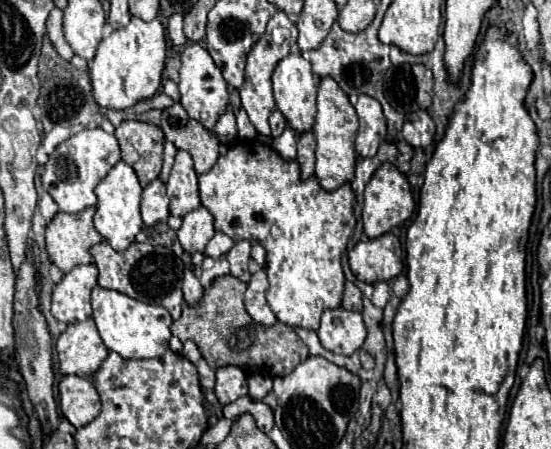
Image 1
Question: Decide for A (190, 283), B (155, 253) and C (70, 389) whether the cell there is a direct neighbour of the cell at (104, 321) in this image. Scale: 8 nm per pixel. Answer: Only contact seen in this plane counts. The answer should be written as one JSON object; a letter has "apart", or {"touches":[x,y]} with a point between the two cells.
{"A":"apart","B":{"touches":[138,300]},"C":"apart"}

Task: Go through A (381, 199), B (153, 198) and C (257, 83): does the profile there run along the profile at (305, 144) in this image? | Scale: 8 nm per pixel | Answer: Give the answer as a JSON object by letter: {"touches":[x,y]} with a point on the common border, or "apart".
{"A":"apart","B":"apart","C":"apart"}

